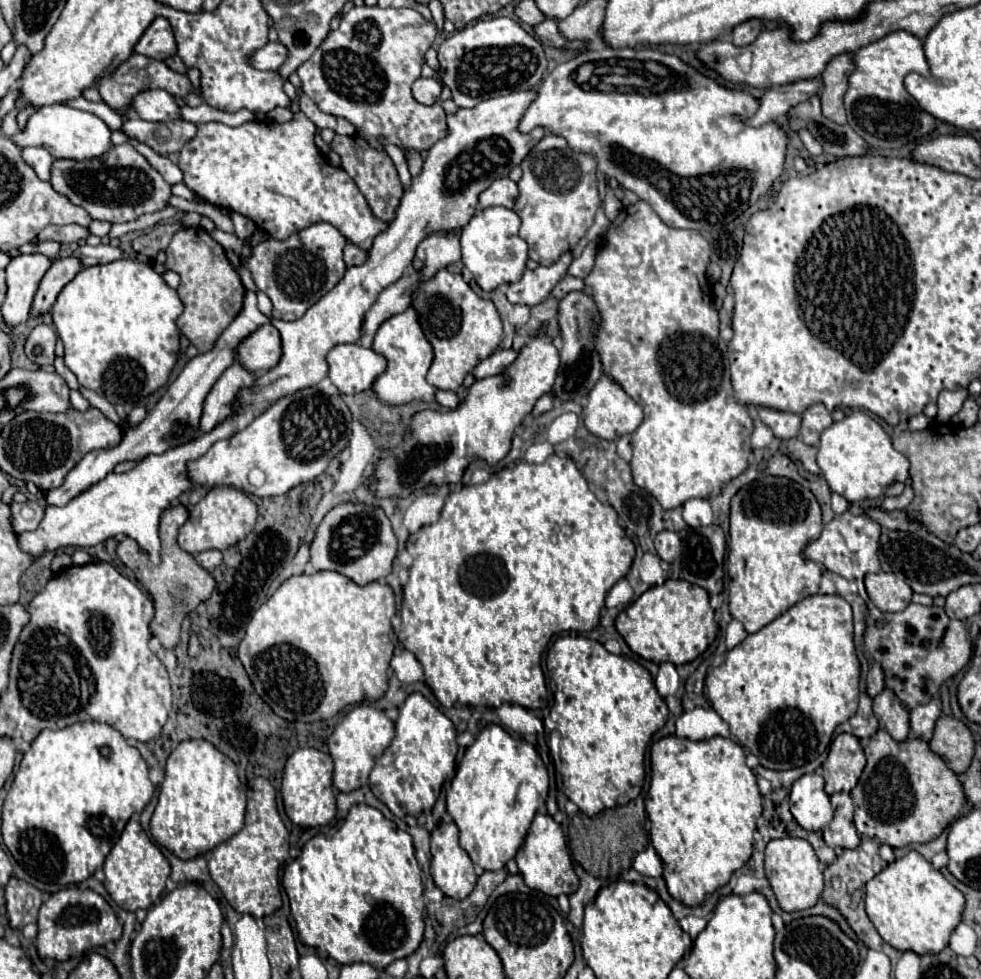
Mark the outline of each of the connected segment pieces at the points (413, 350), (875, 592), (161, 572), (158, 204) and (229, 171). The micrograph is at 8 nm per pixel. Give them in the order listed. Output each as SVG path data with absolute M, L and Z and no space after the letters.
M413 306L401 314L387 318L379 326L375 340L373 340L373 350L383 354L389 362L387 370L375 380L375 384L371 388L381 402L385 402L385 404L407 404L413 400L425 400L425 402L433 400L433 394L437 388L425 380L429 364L433 362L433 346L425 338L423 328L421 328L419 318L417 318L417 310Z
M867 574L865 576L865 588L871 598L871 602L881 612L901 612L911 602L913 590L899 580L895 574Z
M179 502L171 504L163 512L163 516L161 516L161 544L163 546L161 546L159 564L153 564L149 560L149 554L145 550L141 550L133 538L123 538L123 542L119 542L119 546L117 546L117 556L121 558L121 562L135 572L137 580L151 594L151 598L155 602L155 616L153 616L149 628L151 628L151 634L155 638L159 638L163 648L177 646L183 618L189 614L189 610L193 610L201 602L205 602L215 588L213 576L207 570L203 570L201 566L197 566L195 558L191 554L187 554L185 550L181 550L177 544L177 532L185 524L187 516L189 516L187 508Z
M129 142L113 146L105 158L93 158L89 162L55 160L51 184L73 204L85 208L91 218L107 222L129 222L141 214L163 210L171 196L171 186Z
M301 112L295 114L295 118L293 118L291 122L283 122L283 124L277 124L277 122L263 122L263 120L261 120L261 122L259 122L259 120L255 120L255 122L245 122L245 124L241 124L241 126L237 126L237 128L231 128L231 126L227 126L227 124L221 124L221 122L197 124L197 134L195 134L195 138L189 140L189 142L181 148L181 152L179 152L179 168L183 170L187 188L191 188L201 200L207 200L207 202L211 202L211 204L215 204L215 206L229 208L229 210L233 210L233 212L239 212L239 214L251 218L263 232L269 232L269 236L275 238L275 240L285 240L285 238L289 238L291 234L295 234L295 232L299 232L299 230L303 230L303 228L307 228L307 226L311 226L311 224L323 220L323 222L333 224L349 242L361 246L363 250L369 250L369 246L373 244L373 238L375 238L381 230L385 230L387 224L381 222L381 220L377 220L377 218L373 218L373 214L371 214L371 210L369 210L369 206L367 206L363 194L359 192L357 184L349 178L349 174L347 174L343 168L335 168L335 166L331 166L331 164L325 162L323 154L321 154L319 148L315 146L315 140L313 140L315 132L317 132L317 128L313 126L313 122L309 122L309 118L305 118L305 114L301 114Z

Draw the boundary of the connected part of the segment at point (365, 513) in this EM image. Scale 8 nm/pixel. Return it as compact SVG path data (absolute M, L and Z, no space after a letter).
M351 502L339 504L333 510L329 510L329 514L319 524L317 536L311 544L311 562L317 570L339 572L339 574L351 578L359 586L381 580L387 574L391 574L395 554L397 554L397 538L391 530L391 524L389 524L389 518L385 516L385 512L381 508L375 508L375 506L363 506L363 504L351 504Z

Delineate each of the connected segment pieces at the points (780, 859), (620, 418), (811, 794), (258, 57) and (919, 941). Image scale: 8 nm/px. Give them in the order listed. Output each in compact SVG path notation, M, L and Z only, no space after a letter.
M801 838L771 840L765 848L765 876L775 892L775 898L785 912L805 910L817 904L823 892L823 874L813 846Z
M601 376L601 380L593 386L593 390L587 396L587 406L583 408L581 418L583 418L585 428L593 436L603 438L603 440L617 440L617 438L625 436L625 434L631 434L641 424L643 410L609 376Z
M819 774L801 776L793 784L789 806L793 818L805 830L823 830L833 820L833 808L823 790L823 778Z
M267 42L263 48L255 50L249 56L249 62L257 70L277 70L285 56L287 56L285 46L281 46L279 42Z
M911 850L867 884L865 906L869 920L887 944L901 952L911 950L923 956L939 954L949 944L951 932L961 922L965 898L919 852Z

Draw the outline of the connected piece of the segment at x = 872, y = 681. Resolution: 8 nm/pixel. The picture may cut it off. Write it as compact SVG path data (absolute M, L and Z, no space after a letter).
M877 664L871 666L865 684L867 684L867 694L869 694L871 698L875 698L877 694L883 692L883 674L881 674L881 666L877 666Z

